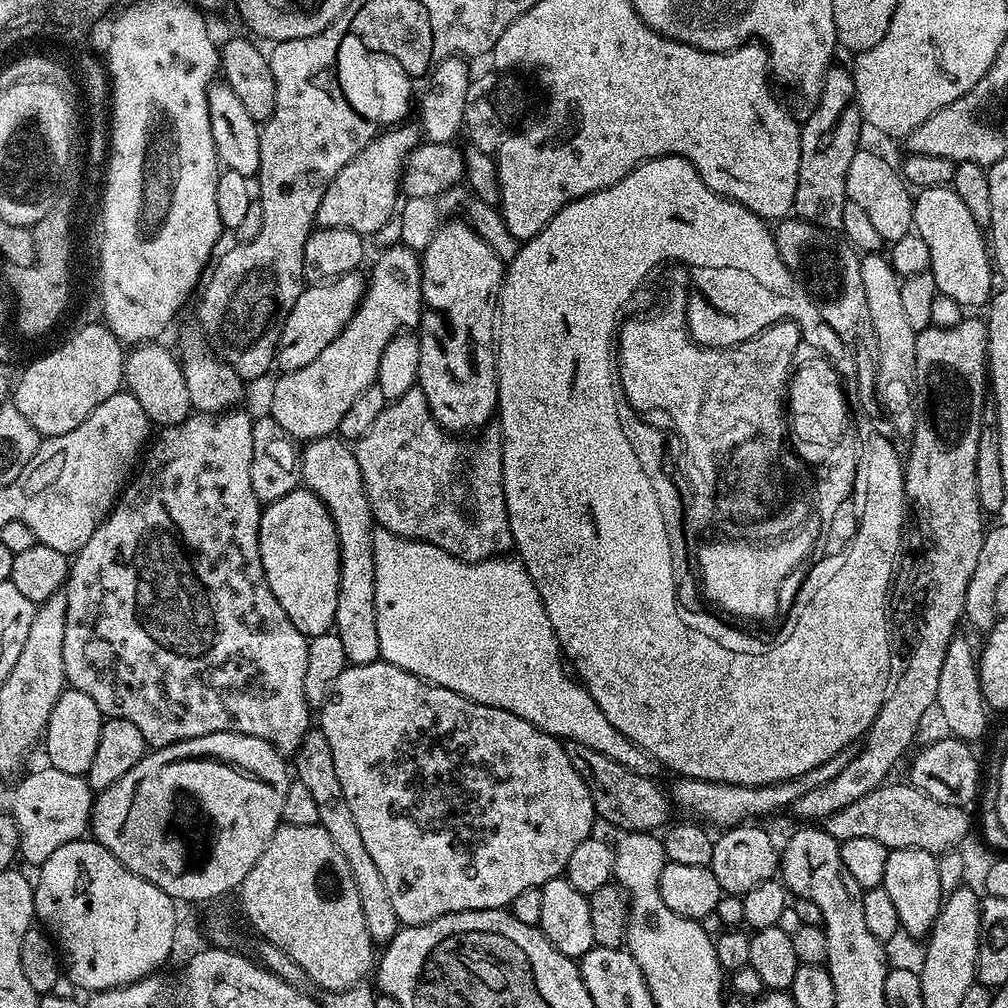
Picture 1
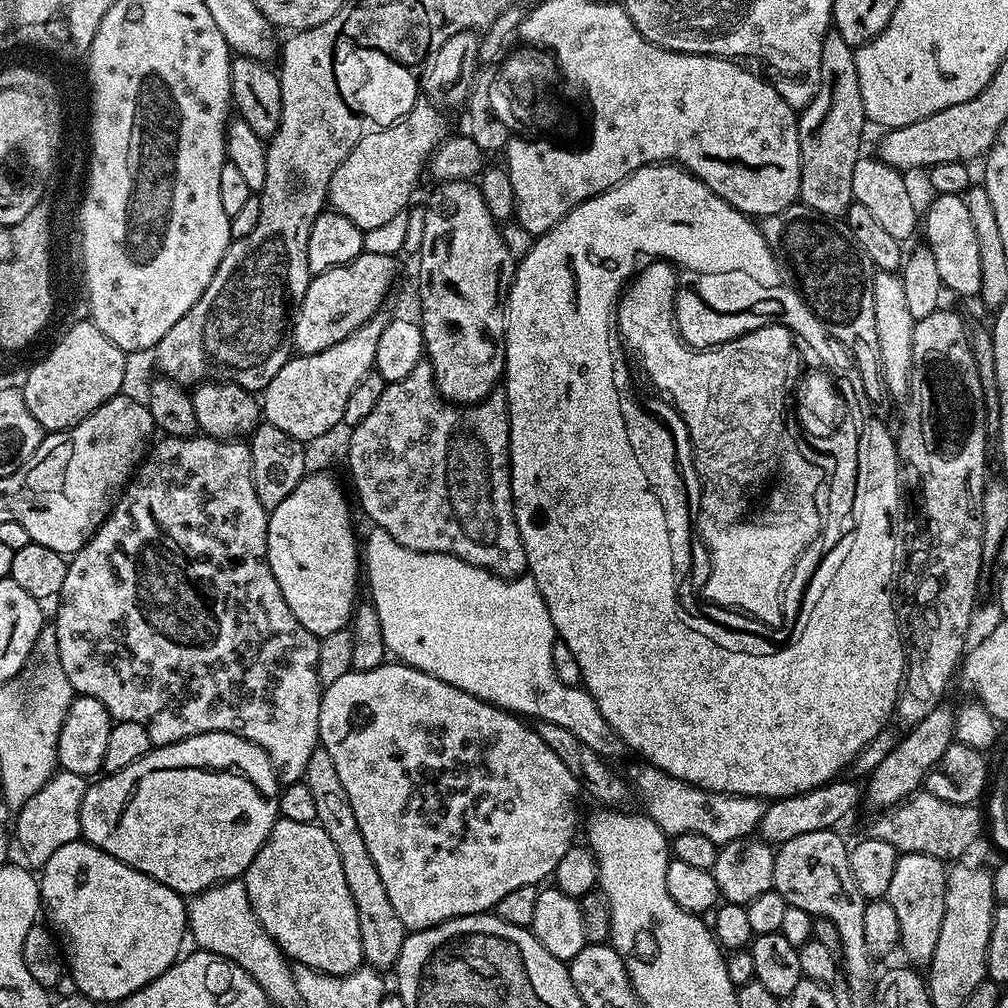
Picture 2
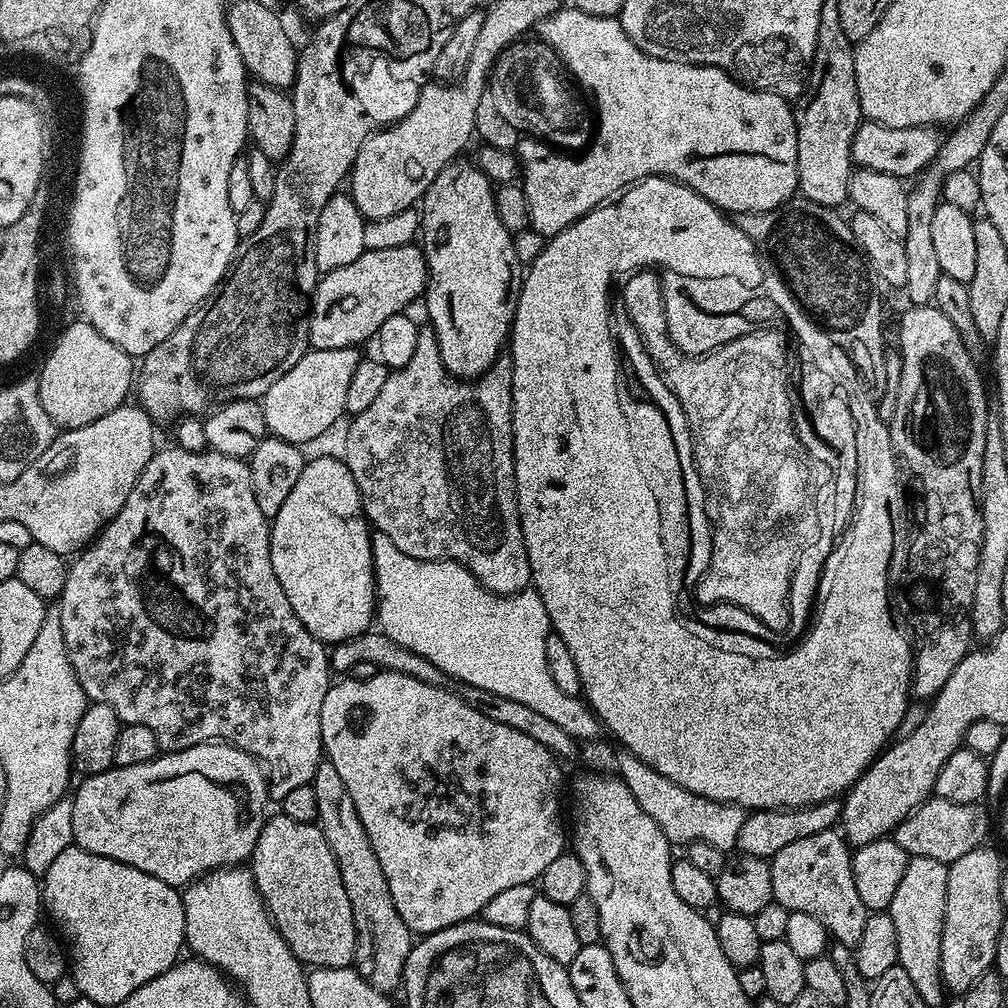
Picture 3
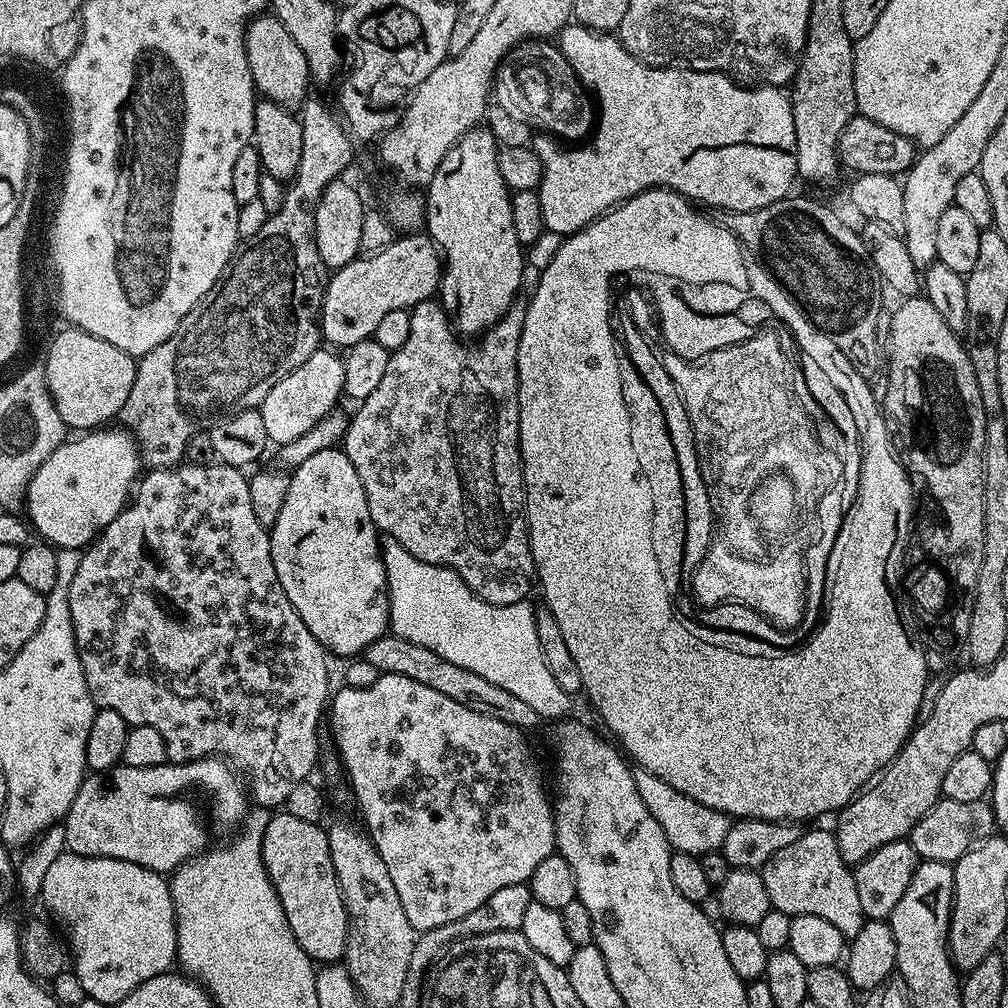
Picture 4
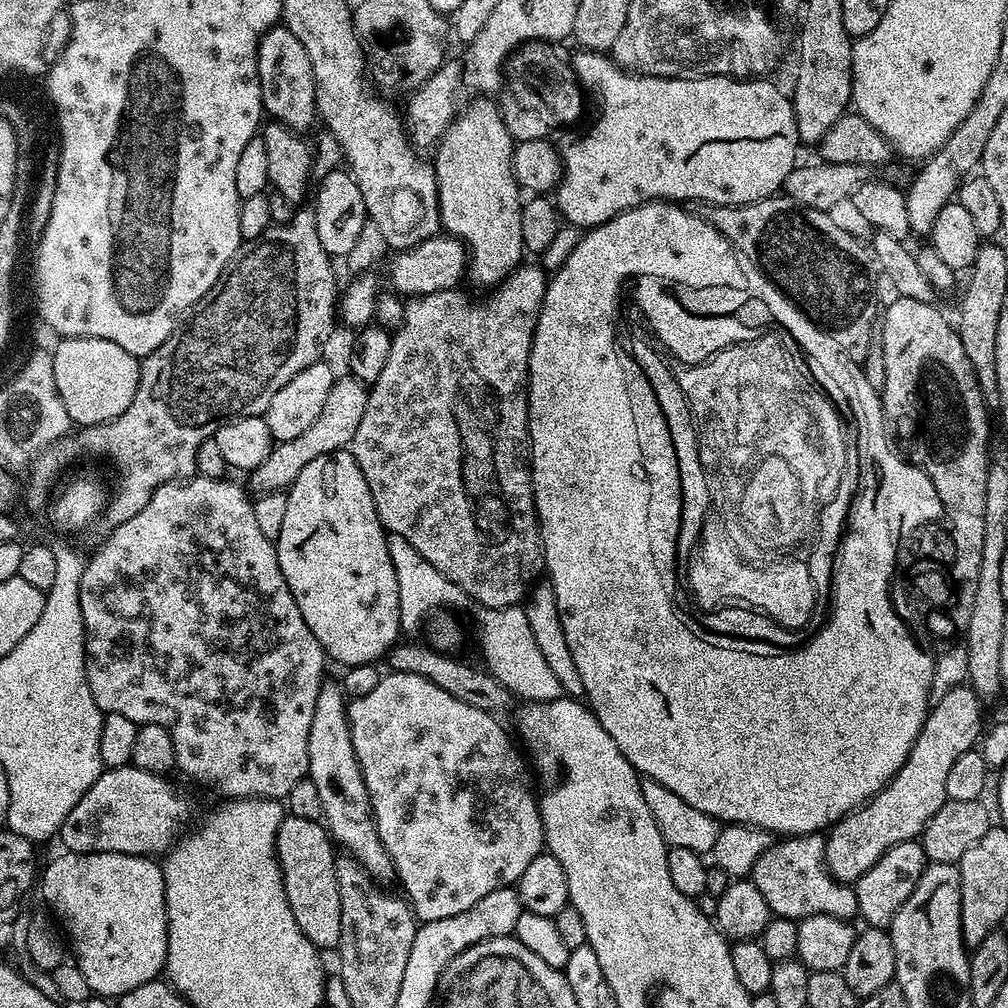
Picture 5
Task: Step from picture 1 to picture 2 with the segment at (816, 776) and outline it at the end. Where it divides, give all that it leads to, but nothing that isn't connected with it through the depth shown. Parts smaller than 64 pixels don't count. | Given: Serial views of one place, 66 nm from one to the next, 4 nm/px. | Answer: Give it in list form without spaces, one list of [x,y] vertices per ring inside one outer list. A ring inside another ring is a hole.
[[[636,762],[628,778],[644,802],[645,813],[670,838],[684,833],[702,833],[718,846],[728,844],[751,835],[759,827],[768,805],[756,796],[726,795],[696,788],[647,762]]]

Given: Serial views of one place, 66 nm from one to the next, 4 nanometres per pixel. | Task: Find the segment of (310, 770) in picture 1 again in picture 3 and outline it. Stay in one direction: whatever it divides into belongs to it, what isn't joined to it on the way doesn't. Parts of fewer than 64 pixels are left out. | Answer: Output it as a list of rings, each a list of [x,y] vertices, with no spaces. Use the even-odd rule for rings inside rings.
[[[327,758],[321,759],[318,770],[311,783],[314,799],[318,802],[318,818],[322,834],[336,855],[338,870],[342,874],[342,886],[346,886],[346,898],[350,898],[350,910],[354,910],[356,927],[356,959],[354,967],[368,977],[374,990],[385,994],[401,987],[404,979],[406,958],[414,943],[414,934],[402,922],[402,914],[394,907],[394,898],[390,898],[390,886],[386,886],[386,874],[382,874],[382,865],[378,863],[378,854],[366,838],[366,826],[354,810],[350,799],[350,790],[346,790],[338,769]]]

